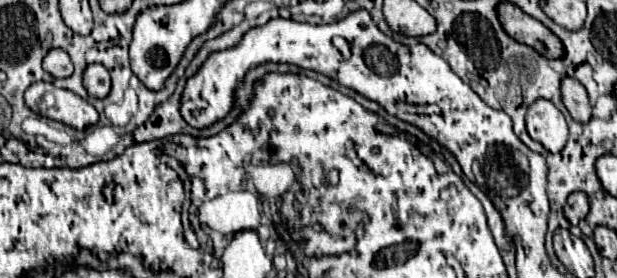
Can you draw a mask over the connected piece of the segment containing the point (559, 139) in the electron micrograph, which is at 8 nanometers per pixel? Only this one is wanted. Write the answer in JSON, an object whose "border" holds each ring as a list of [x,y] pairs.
{"border":[[[536,100],[526,112],[526,128],[532,140],[550,152],[560,152],[568,140],[568,126],[562,112],[550,100]]]}

